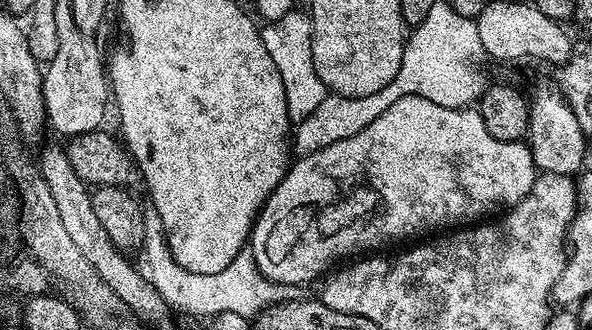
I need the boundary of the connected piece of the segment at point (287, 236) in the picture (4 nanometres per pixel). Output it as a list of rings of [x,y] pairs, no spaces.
[[[420,96],[401,97],[397,102],[393,102],[393,106],[389,106],[389,110],[385,110],[385,114],[381,114],[381,118],[369,122],[369,126],[365,126],[365,130],[361,130],[361,134],[353,134],[353,138],[333,142],[333,146],[325,146],[308,156],[299,156],[296,161],[296,164],[294,161],[288,167],[287,173],[283,175],[281,182],[273,190],[267,203],[260,208],[249,235],[249,247],[256,256],[259,270],[277,286],[307,284],[310,280],[315,279],[318,281],[332,267],[330,264],[334,260],[339,260],[342,256],[355,258],[363,253],[374,253],[376,250],[382,249],[379,248],[382,244],[391,244],[394,240],[401,239],[402,236],[419,236],[422,232],[432,231],[431,233],[434,233],[436,230],[447,230],[455,225],[467,226],[472,222],[482,221],[486,217],[483,215],[487,211],[498,213],[500,210],[506,210],[511,205],[521,202],[521,198],[525,198],[525,194],[529,194],[537,175],[533,154],[526,143],[493,138],[489,134],[489,130],[485,130],[485,122],[479,116],[478,111],[472,110],[470,107],[437,106],[437,102],[429,102],[429,98],[421,98]]]

